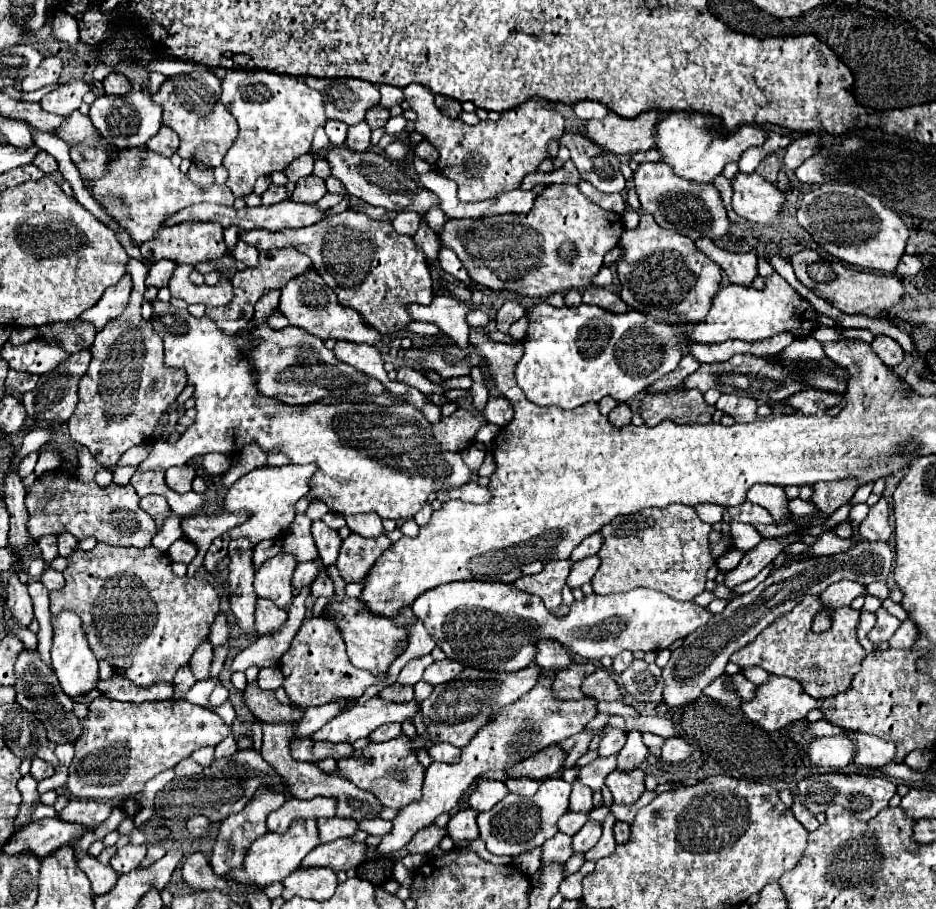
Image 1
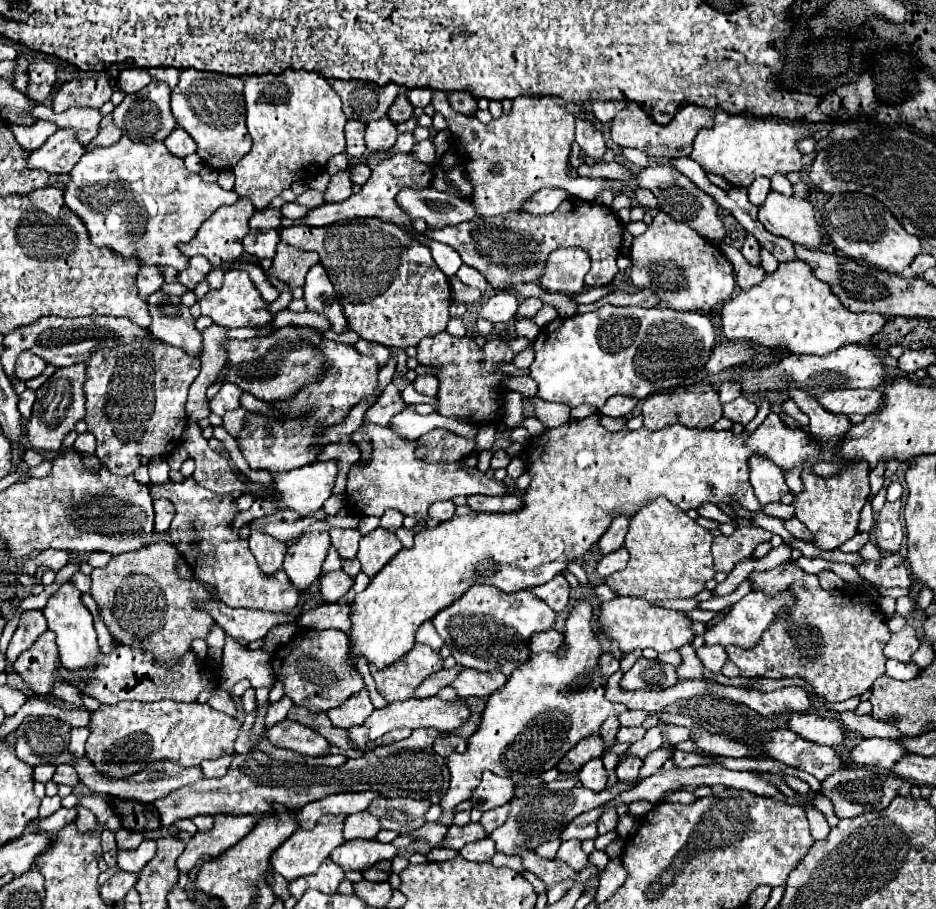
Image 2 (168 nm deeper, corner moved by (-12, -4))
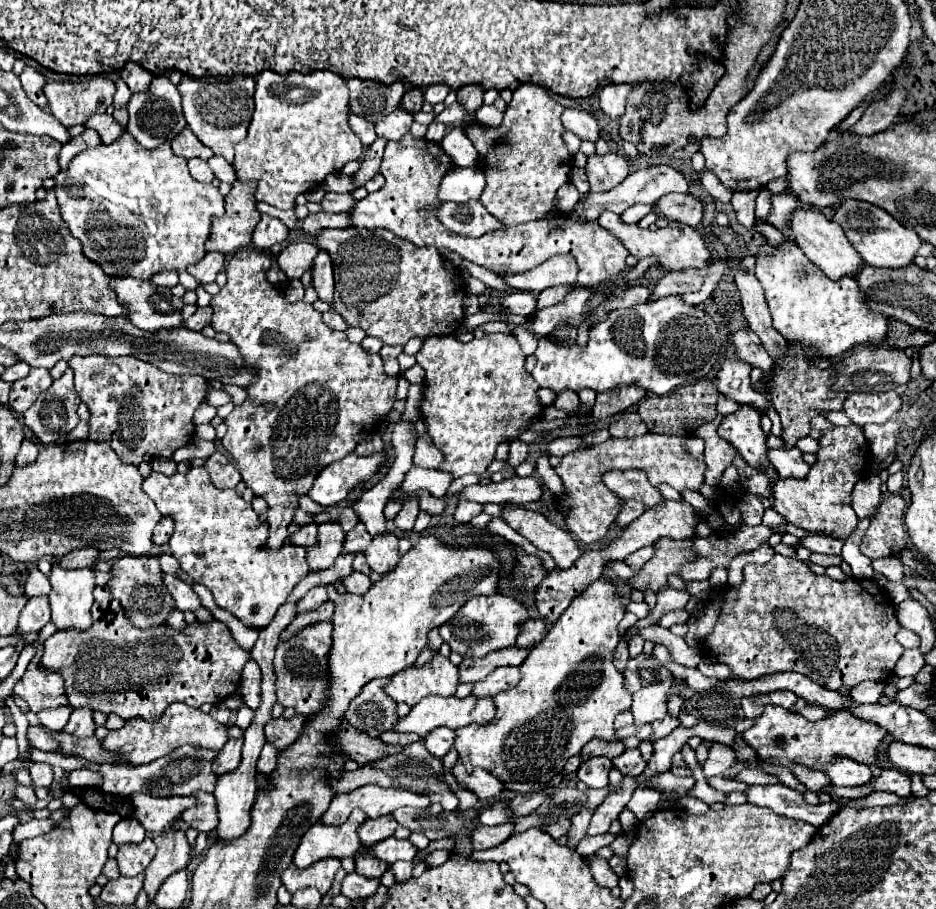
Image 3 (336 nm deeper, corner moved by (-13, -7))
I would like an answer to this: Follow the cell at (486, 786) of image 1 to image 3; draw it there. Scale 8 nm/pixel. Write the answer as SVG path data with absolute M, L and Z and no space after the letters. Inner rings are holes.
M457 760L457 764L451 768L451 772L453 772L453 776L457 778L457 782L459 782L463 788L475 792L481 800L495 798L495 796L501 794L501 790L503 790L503 784L501 784L495 776L491 776L487 770L475 768L475 770L467 772L467 770L463 768L461 760Z

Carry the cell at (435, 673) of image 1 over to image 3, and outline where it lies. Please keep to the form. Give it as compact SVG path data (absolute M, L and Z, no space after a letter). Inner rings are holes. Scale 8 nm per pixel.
M517 666L497 668L497 670L491 672L487 678L483 678L483 680L479 680L479 682L475 684L473 694L475 694L477 698L483 698L483 696L495 696L495 694L501 692L501 690L513 688L519 680L521 680L521 672L519 672Z

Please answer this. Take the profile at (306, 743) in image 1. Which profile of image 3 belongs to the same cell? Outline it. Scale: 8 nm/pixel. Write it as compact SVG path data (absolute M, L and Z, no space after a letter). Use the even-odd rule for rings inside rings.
M299 714L293 716L291 720L287 718L269 720L265 728L265 738L277 750L285 750L299 738L299 734L303 732L303 726L305 726L305 716L299 716Z

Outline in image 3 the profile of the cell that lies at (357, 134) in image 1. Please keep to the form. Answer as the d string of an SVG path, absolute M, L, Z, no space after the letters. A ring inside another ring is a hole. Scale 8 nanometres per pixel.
M397 108L395 112L391 112L379 120L375 124L375 130L377 130L377 136L385 136L389 140L399 140L409 132L411 124L413 124L413 114L405 112L403 108Z

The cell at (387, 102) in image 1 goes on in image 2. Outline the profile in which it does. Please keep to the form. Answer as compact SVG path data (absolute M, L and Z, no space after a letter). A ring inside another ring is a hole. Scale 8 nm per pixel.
M408 89L404 95L412 103L412 107L422 107L424 109L432 99L432 89Z

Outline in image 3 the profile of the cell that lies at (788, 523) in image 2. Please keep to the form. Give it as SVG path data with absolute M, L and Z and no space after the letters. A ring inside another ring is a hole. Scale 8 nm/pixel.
M805 536L801 546L809 548L811 552L829 554L829 556L839 556L843 544L845 544L845 540L835 540L835 538L831 538L831 536Z

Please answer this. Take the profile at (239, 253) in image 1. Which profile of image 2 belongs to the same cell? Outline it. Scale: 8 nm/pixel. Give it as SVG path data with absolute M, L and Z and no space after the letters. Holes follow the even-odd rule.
M276 229L268 233L248 233L244 237L244 251L256 259L274 259L278 245L278 233Z

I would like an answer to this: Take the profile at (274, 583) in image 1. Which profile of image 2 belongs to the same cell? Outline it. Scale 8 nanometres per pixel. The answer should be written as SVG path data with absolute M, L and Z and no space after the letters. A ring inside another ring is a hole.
M308 533L298 543L288 547L282 569L288 573L292 585L300 593L304 593L318 579L328 547L328 533Z

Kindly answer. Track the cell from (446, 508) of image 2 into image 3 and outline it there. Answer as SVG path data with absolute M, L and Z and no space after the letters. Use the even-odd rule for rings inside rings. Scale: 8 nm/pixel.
M461 500L453 518L455 518L455 522L469 522L473 516L477 516L481 512L483 512L481 504L475 504L471 500Z

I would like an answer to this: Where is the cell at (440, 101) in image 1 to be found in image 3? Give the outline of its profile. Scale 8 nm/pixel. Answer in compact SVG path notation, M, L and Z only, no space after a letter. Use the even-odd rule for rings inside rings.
M469 84L457 90L457 102L463 104L469 112L475 112L481 108L483 104L483 88L479 88L479 84Z

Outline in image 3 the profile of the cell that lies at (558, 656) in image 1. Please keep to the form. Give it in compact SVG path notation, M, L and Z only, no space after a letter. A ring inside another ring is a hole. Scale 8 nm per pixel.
M525 620L521 624L521 632L517 636L517 646L523 646L523 648L535 646L545 638L545 634L547 634L545 622L541 622L541 620Z

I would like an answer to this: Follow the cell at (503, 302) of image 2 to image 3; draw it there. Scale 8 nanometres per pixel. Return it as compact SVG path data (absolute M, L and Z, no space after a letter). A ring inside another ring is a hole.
M531 292L505 294L503 300L501 300L503 310L509 310L509 312L521 314L521 316L533 316L535 304L537 304L537 294L531 294Z

